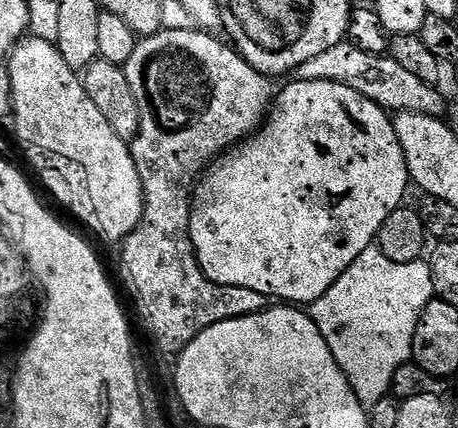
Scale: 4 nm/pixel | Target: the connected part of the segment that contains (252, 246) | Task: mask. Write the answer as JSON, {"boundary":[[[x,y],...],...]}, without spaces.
{"boundary":[[[292,82],[292,86],[285,87],[280,94],[278,91],[261,129],[220,154],[200,177],[191,200],[191,243],[203,275],[211,282],[216,282],[219,286],[247,288],[249,292],[257,292],[262,298],[307,308],[318,298],[325,296],[329,288],[333,288],[335,281],[347,271],[353,260],[357,260],[357,256],[361,256],[361,252],[372,249],[373,243],[378,239],[381,224],[385,224],[387,217],[404,205],[403,197],[407,194],[407,186],[409,187],[409,175],[392,119],[374,102],[336,82]]]}

